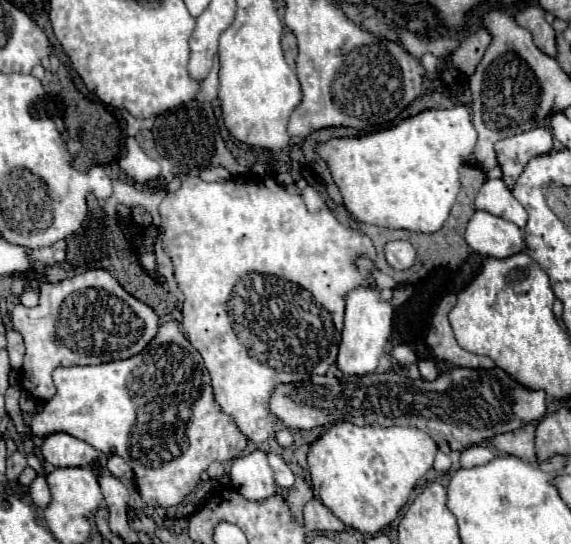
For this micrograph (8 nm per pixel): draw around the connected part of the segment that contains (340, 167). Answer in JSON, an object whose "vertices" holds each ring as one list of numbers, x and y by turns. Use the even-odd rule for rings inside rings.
{"vertices":[[466,106,422,110,396,126,352,138,330,138,316,146,344,198,346,210,364,224,436,232,446,222,458,196,458,166,476,146,476,132]]}

